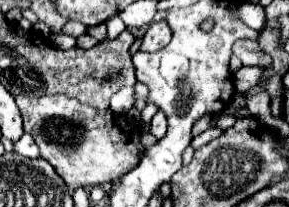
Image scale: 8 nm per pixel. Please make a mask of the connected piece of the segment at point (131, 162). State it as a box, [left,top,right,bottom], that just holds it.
[16,94,144,190]

